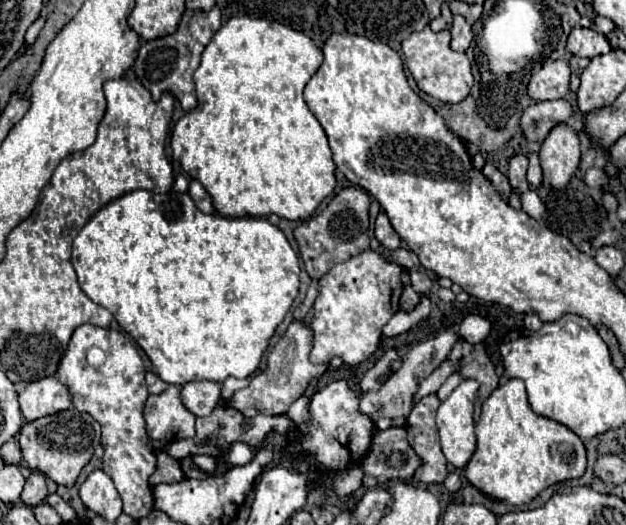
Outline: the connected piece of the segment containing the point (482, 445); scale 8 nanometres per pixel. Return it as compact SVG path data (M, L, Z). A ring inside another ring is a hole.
M508 379L484 401L476 437L478 447L464 475L484 495L510 505L530 503L546 487L582 477L586 471L586 449L580 437L566 425L536 415L528 405L522 379Z

